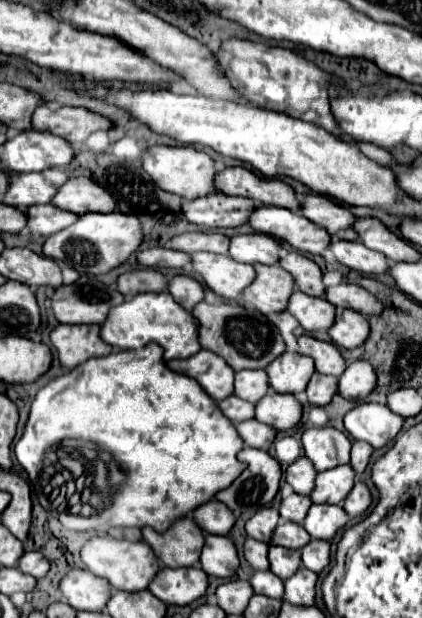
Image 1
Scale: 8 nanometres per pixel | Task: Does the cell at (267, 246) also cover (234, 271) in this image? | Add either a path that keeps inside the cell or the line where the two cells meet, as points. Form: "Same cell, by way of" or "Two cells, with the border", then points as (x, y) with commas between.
Two cells, with the border (228, 255), (232, 257), (232, 259), (235, 259), (240, 263), (254, 266)

